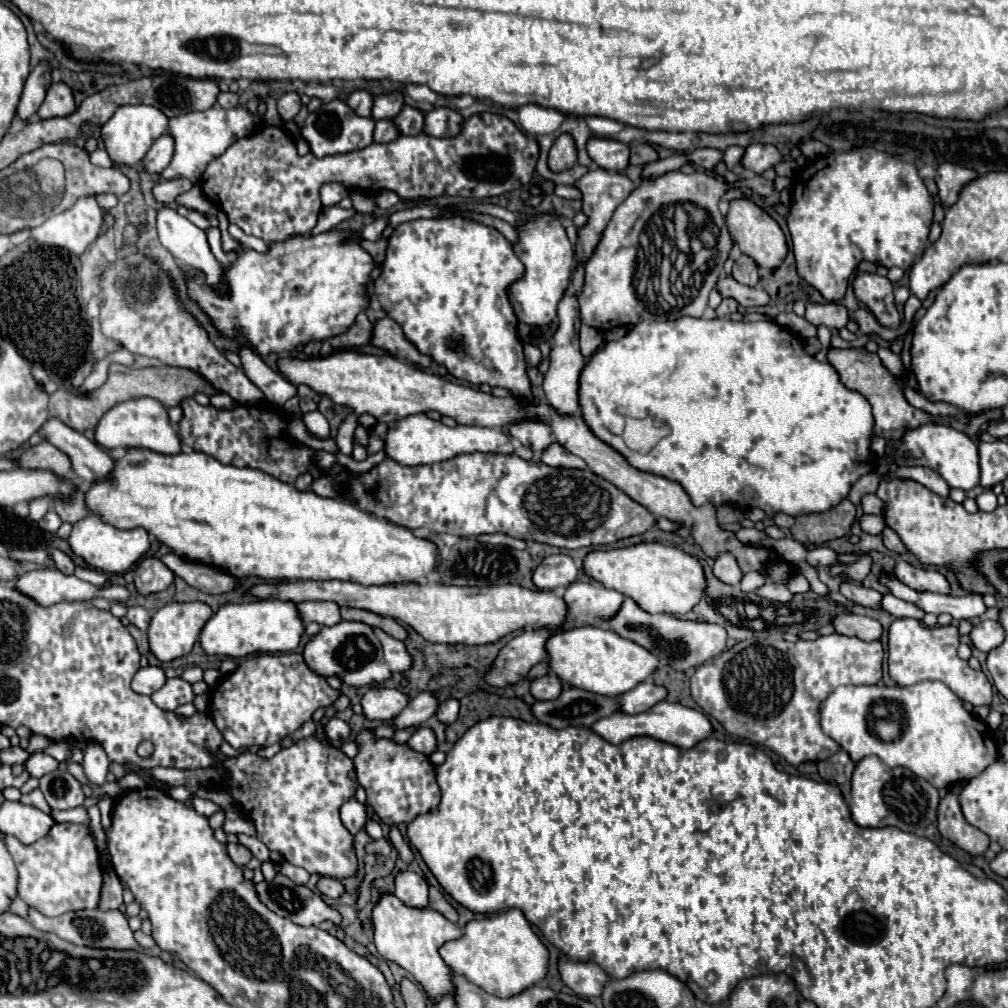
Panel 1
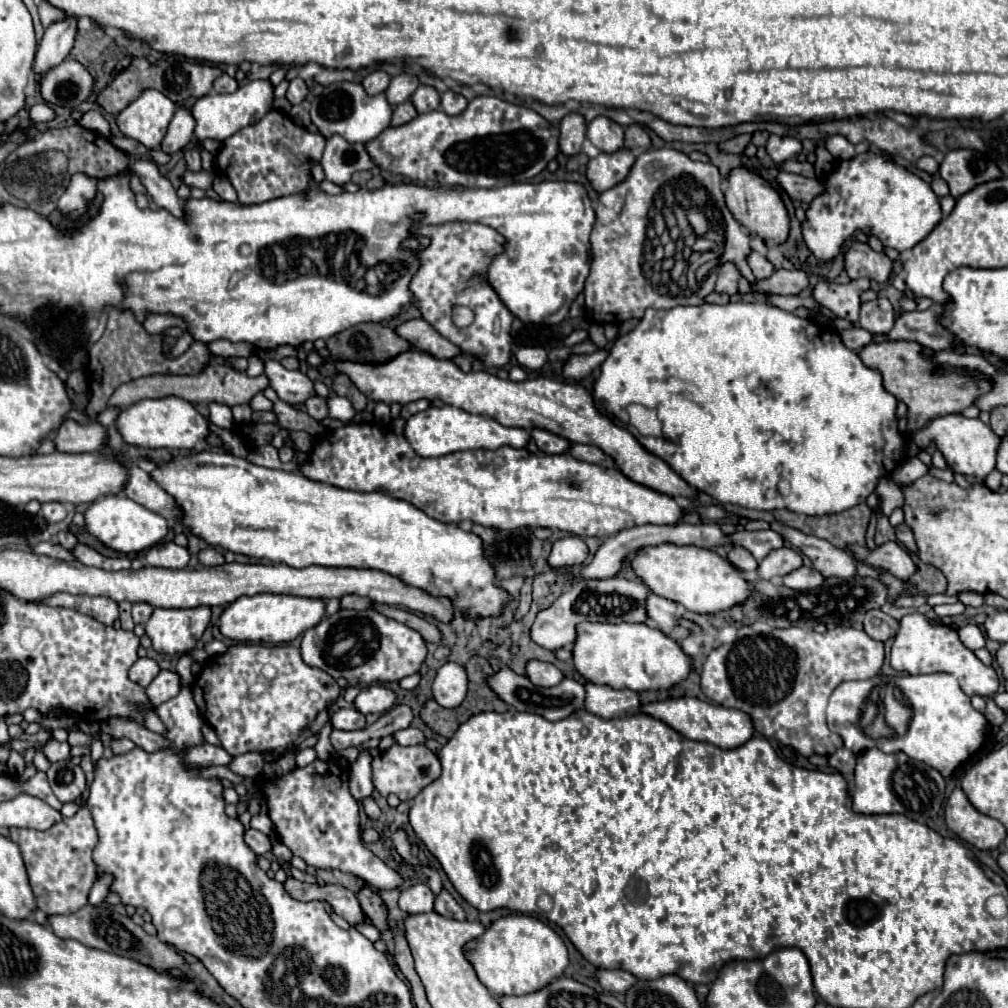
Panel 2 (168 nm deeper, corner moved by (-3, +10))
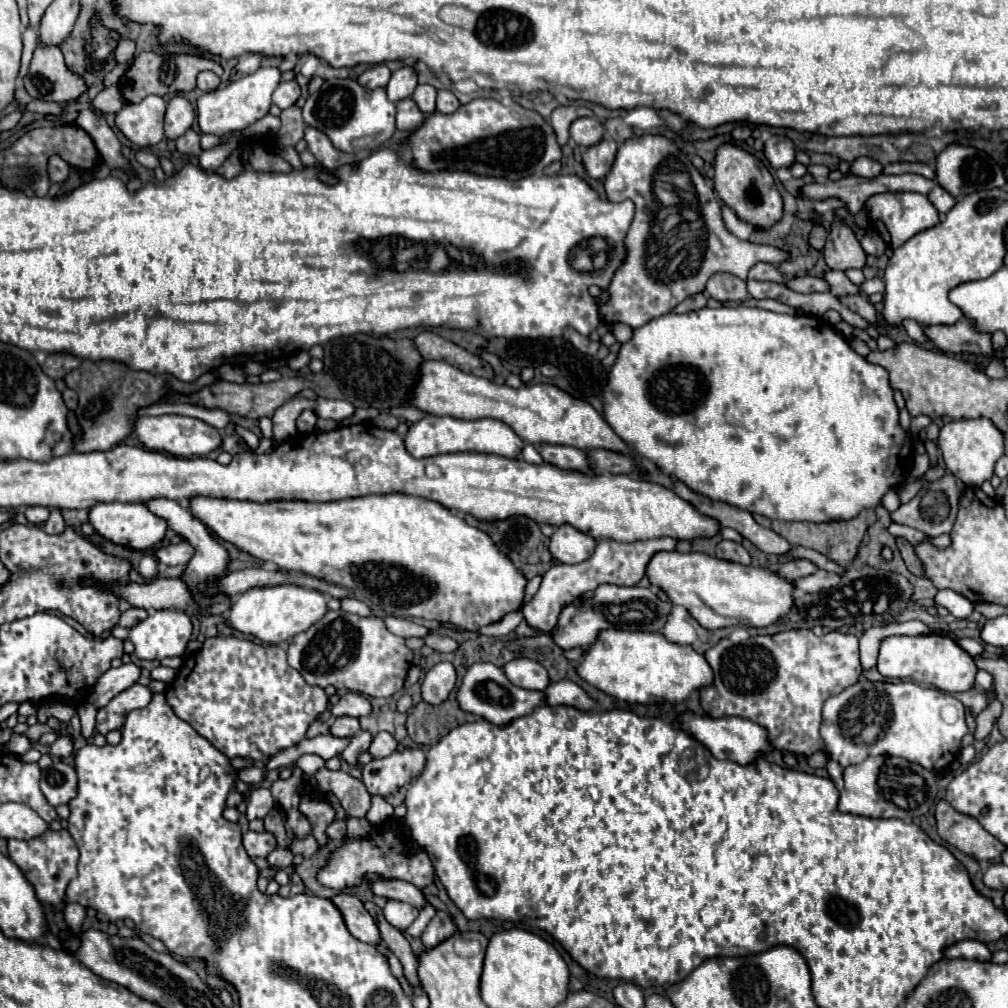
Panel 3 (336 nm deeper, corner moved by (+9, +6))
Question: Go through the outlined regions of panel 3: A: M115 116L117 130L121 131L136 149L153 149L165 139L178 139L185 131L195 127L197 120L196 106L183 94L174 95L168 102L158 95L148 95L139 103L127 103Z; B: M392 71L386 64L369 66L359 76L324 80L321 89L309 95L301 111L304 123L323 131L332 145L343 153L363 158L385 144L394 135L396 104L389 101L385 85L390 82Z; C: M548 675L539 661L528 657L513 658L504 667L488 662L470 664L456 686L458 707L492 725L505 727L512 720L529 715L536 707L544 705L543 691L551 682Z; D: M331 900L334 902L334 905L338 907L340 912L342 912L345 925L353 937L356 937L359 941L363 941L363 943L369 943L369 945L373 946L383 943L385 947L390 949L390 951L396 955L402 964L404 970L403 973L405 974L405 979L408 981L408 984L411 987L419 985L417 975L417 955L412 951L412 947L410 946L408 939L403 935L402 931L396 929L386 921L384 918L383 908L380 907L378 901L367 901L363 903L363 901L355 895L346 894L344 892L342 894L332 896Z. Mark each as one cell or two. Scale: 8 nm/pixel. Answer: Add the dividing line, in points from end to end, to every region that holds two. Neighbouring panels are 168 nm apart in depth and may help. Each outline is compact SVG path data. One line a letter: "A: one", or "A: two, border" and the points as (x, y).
A: two, border (167, 102), (163, 120), (163, 130), (167, 138)
B: two, border (356, 76), (369, 89), (384, 87)
C: two, border (501, 667), (505, 676), (513, 684), (542, 692)
D: two, border (364, 903), (363, 905), (372, 917), (383, 942)

